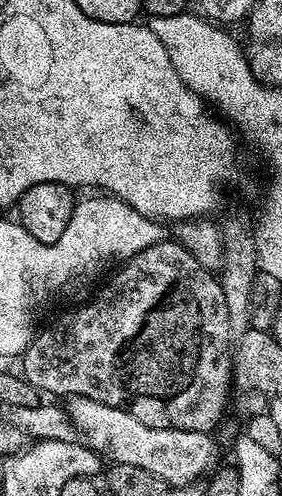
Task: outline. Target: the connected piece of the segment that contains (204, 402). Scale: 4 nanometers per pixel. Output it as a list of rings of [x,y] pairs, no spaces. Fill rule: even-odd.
[[[165,238],[160,243],[152,244],[146,250],[142,250],[134,258],[127,260],[117,272],[120,273],[89,304],[82,305],[77,312],[72,312],[69,316],[58,317],[53,324],[45,323],[37,331],[22,357],[24,379],[29,380],[41,393],[49,392],[52,395],[49,397],[85,396],[94,402],[102,402],[106,406],[126,410],[134,414],[138,422],[146,422],[146,426],[211,433],[212,427],[223,418],[224,407],[228,404],[228,395],[231,394],[232,388],[234,389],[234,331],[228,321],[226,297],[219,279],[213,273],[203,269],[187,249],[172,238]]]

